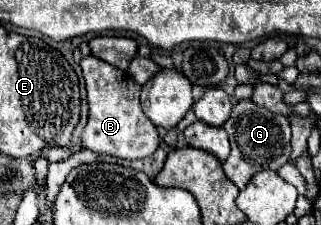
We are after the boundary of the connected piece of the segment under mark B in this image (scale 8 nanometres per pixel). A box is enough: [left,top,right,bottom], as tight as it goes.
[81,55,159,159]

